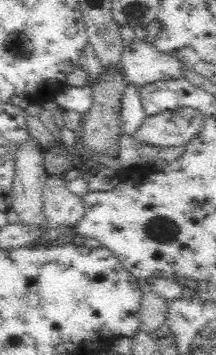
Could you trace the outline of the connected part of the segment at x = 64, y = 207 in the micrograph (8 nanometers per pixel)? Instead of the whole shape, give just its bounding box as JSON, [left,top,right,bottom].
[43,175,85,234]

